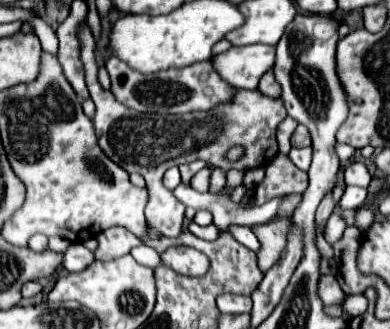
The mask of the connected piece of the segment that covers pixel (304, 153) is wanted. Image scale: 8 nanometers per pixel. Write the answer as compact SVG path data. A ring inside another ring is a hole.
M292 148L288 158L300 168L300 170L308 170L310 162L312 162L312 148Z

